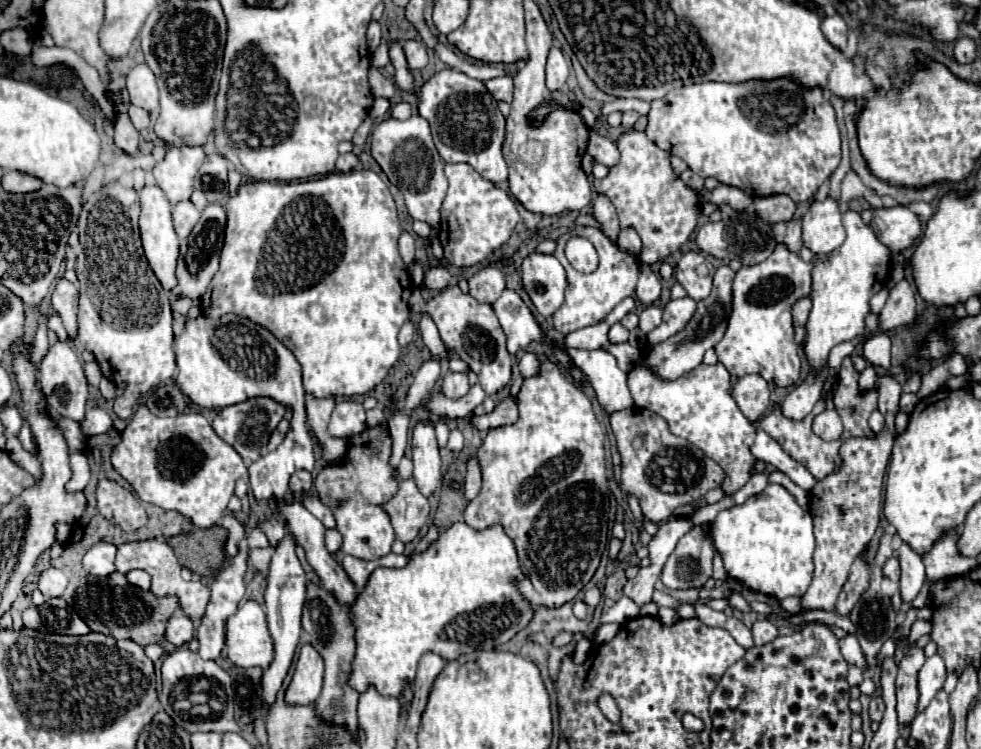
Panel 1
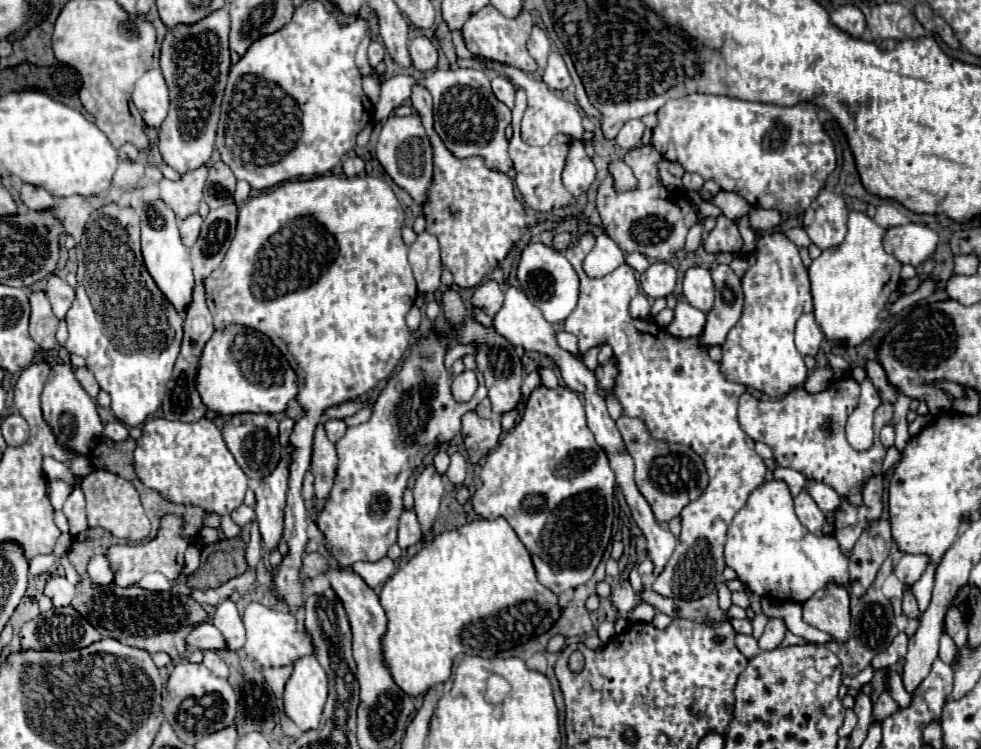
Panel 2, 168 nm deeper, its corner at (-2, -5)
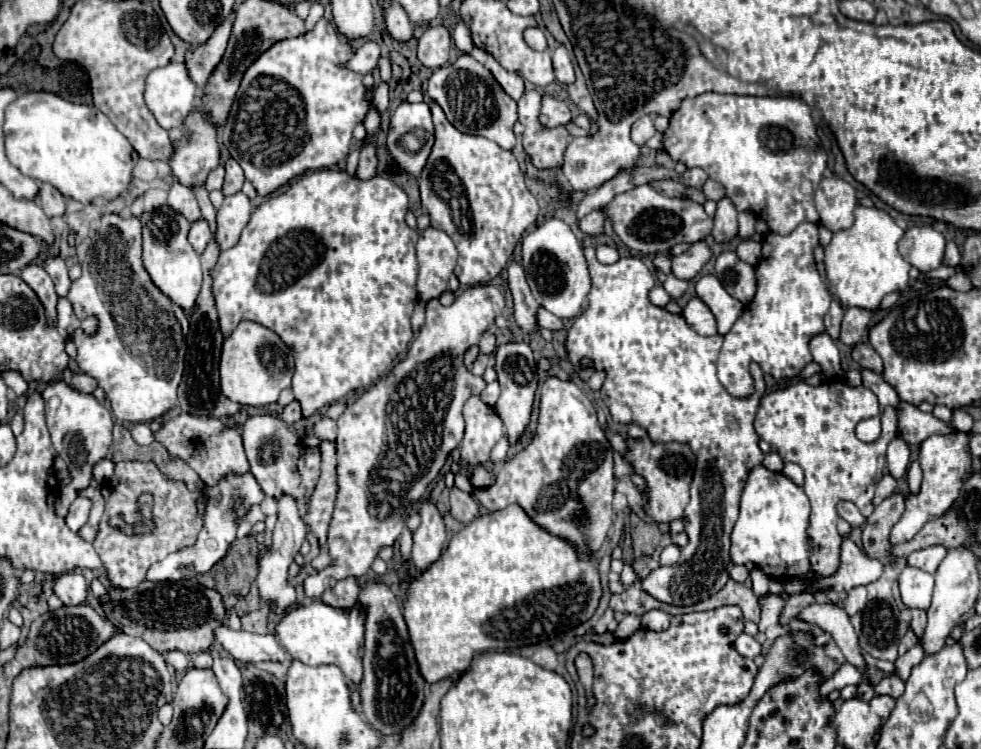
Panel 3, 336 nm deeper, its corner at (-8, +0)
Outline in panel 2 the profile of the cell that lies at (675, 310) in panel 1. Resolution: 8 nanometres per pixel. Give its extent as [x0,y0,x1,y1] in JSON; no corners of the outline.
[666,302,706,338]

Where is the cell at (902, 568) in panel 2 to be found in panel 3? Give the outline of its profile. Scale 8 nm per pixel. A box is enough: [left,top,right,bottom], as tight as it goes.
[908,545,946,573]

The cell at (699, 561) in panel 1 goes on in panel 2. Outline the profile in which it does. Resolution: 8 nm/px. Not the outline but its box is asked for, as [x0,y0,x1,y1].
[564,234,766,600]

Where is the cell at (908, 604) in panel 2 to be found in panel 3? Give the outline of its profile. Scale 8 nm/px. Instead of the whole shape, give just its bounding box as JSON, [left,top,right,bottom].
[910,609,926,637]

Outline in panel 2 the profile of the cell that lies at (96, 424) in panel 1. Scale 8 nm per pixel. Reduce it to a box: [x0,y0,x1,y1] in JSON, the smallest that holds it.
[104,422,128,442]

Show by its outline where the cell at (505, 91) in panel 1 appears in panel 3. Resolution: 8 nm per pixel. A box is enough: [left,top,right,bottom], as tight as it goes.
[470,47,524,101]

